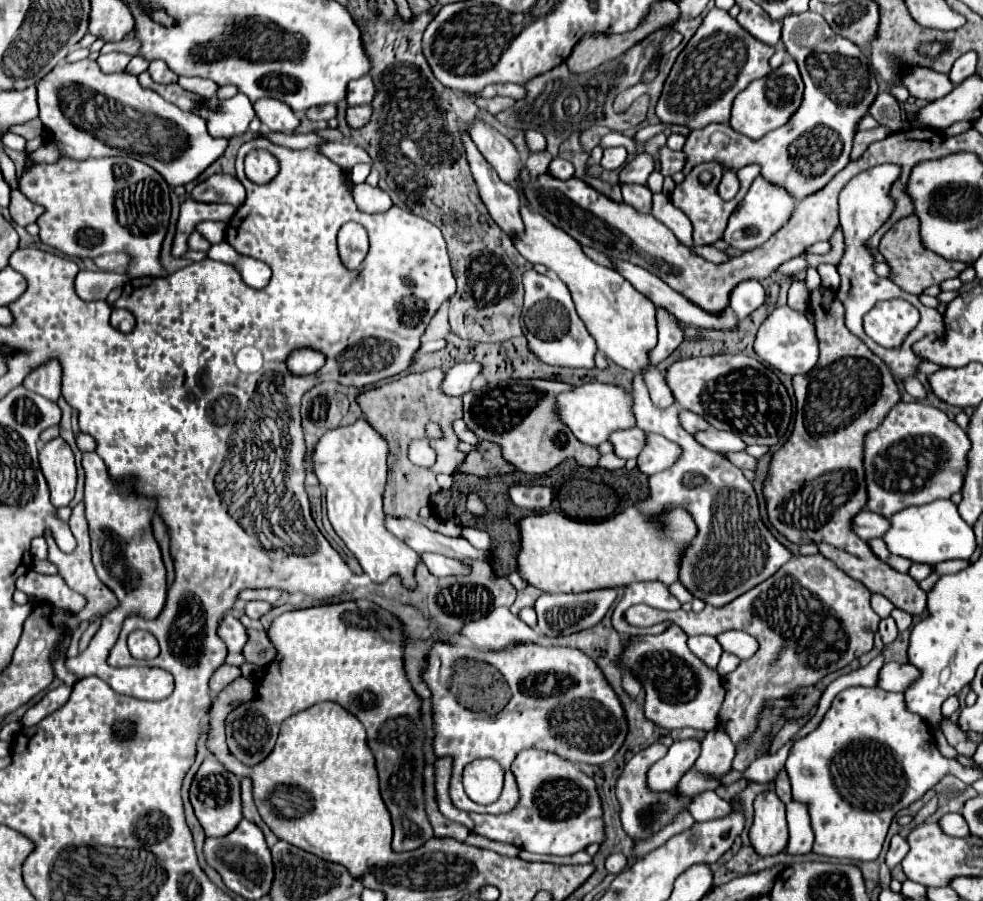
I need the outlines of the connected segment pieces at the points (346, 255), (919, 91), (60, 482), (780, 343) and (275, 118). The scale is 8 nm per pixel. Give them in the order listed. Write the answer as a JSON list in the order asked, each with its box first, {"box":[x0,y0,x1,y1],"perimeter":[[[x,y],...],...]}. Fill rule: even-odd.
[{"box":[338,223,368,269],"perimeter":[[[346,223],[338,231],[338,255],[346,269],[358,269],[368,253],[368,235],[362,225]]]},{"box":[900,65,954,101],"perimeter":[[[918,65],[904,67],[904,75],[900,75],[900,83],[910,91],[910,95],[924,101],[936,101],[954,89],[954,83],[950,81],[948,75]]]},{"box":[40,437,76,507],"perimeter":[[[56,437],[40,451],[40,467],[50,487],[50,503],[54,507],[70,505],[76,487],[76,465],[70,445]]]},{"box":[754,307,818,375],"perimeter":[[[776,307],[766,321],[760,325],[754,341],[756,355],[772,365],[774,369],[782,371],[784,375],[806,375],[818,361],[818,343],[814,325],[804,317],[804,313],[792,311],[790,307]]]},{"box":[254,99,300,133],"perimeter":[[[260,99],[254,103],[254,111],[256,117],[262,121],[262,125],[266,125],[270,131],[280,131],[280,133],[292,133],[300,121],[298,117],[294,117],[292,109],[276,99]]]}]

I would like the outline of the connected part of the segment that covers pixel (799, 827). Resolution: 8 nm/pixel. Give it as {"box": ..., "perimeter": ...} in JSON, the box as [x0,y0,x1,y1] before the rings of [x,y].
{"box":[786,801,814,853],"perimeter":[[[790,801],[786,805],[786,817],[790,829],[790,841],[786,847],[788,853],[808,853],[814,841],[814,833],[808,819],[808,807],[804,807],[800,801]]]}

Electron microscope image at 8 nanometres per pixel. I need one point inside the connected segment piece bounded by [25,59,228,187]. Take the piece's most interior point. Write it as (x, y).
(91, 114)

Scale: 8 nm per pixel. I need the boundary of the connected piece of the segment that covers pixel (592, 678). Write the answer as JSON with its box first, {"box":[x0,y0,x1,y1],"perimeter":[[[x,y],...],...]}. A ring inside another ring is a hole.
{"box":[422,641,626,815],"perimeter":[[[436,641],[436,643],[432,643],[432,647],[426,655],[426,667],[422,669],[422,679],[428,685],[428,689],[432,691],[432,717],[434,717],[434,731],[436,731],[434,743],[432,743],[434,755],[438,759],[440,757],[452,759],[450,799],[456,809],[474,811],[474,813],[490,813],[490,815],[502,815],[502,813],[512,811],[512,807],[516,807],[516,803],[520,803],[520,793],[518,793],[516,777],[510,771],[510,763],[516,759],[516,755],[522,749],[534,747],[534,749],[550,751],[574,765],[582,765],[582,763],[602,765],[614,757],[614,753],[622,747],[622,741],[626,737],[626,719],[624,719],[624,711],[620,707],[616,693],[606,683],[598,665],[592,659],[588,659],[582,651],[576,651],[570,647],[544,647],[538,643],[520,643],[520,645],[506,647],[506,651],[478,651],[470,645]],[[462,663],[492,665],[500,673],[502,681],[510,687],[510,693],[512,693],[510,701],[502,709],[498,709],[500,691],[496,691],[490,683],[486,685],[484,681],[482,681],[482,685],[472,683],[472,689],[468,689],[470,691],[468,695],[460,695],[460,693],[456,695],[454,687],[450,691],[450,685],[454,685],[454,679],[458,677],[456,669]],[[478,757],[496,759],[506,769],[502,795],[492,805],[478,805],[478,803],[470,801],[470,797],[464,793],[464,787],[462,787],[462,769],[466,767],[466,763],[472,763]]]}

